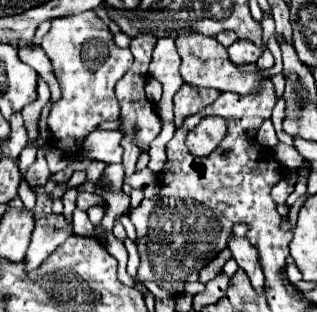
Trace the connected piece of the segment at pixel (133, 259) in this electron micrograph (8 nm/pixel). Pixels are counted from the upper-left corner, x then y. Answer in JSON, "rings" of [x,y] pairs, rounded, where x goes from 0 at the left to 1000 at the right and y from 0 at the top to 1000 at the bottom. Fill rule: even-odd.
{"rings":[[[401,763],[391,772],[391,785],[404,804],[404,843],[401,843],[401,872],[413,888],[429,888],[432,862],[442,846],[442,824],[432,804],[432,792],[426,779]]]}

